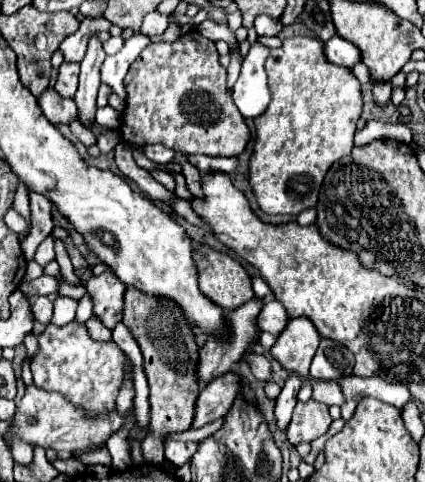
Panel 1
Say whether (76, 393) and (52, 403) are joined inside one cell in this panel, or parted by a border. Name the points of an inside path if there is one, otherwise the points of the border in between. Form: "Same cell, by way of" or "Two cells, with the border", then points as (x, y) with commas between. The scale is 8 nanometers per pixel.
Two cells, with the border (33, 385), (48, 392), (61, 394), (61, 397), (66, 397), (74, 406), (77, 406), (77, 409), (81, 409), (85, 420)

